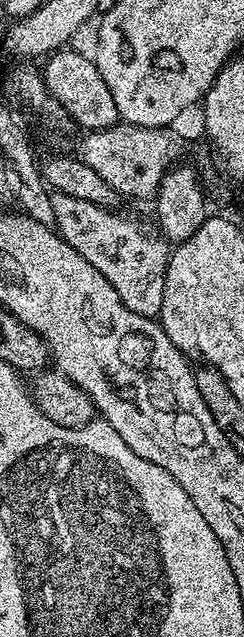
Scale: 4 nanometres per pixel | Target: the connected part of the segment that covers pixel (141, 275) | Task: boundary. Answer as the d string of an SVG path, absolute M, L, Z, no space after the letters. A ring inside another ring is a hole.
M60 194L52 199L56 231L115 286L115 294L123 298L123 306L140 316L160 317L170 245L160 235L145 236L139 221L120 216L113 208L101 208L95 202Z

